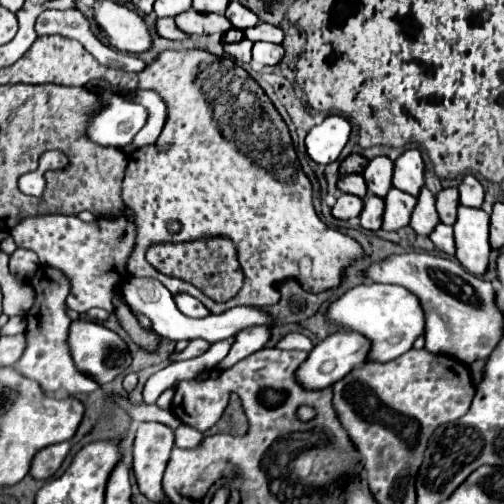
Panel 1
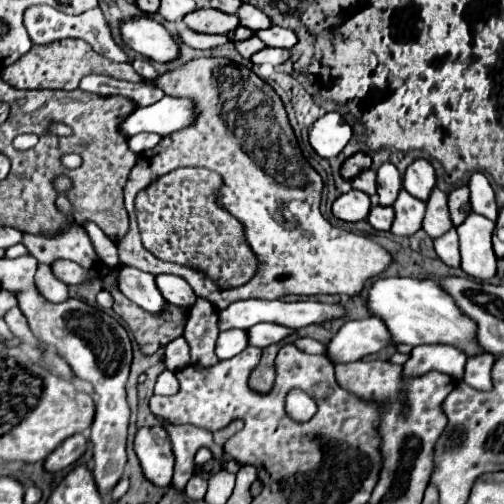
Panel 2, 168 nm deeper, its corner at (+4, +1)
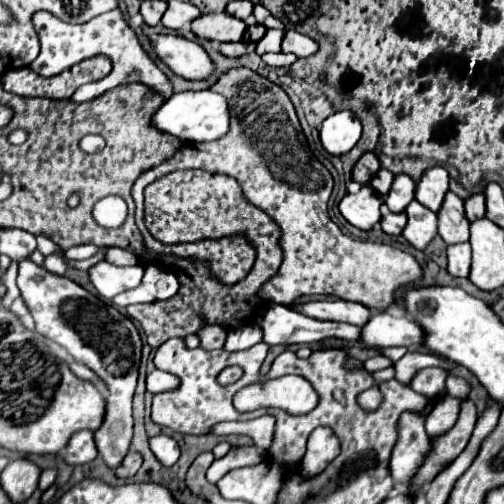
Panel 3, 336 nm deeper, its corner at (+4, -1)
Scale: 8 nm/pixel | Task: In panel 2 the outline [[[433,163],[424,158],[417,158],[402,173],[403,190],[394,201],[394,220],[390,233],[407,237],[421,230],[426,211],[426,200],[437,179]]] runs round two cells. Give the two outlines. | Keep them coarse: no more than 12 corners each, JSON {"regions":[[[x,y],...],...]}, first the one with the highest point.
{"regions":[[[417,158],[402,173],[403,190],[426,202],[437,183],[435,168]],[[401,190],[390,233],[408,238],[421,230],[425,201]]]}

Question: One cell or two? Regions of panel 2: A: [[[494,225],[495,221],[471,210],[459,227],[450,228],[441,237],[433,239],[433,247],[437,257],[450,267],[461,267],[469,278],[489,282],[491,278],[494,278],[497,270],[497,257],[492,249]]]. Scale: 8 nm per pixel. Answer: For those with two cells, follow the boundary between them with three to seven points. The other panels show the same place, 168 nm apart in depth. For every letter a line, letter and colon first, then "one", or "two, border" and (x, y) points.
A: two, border (455, 227), (458, 238), (459, 266)

